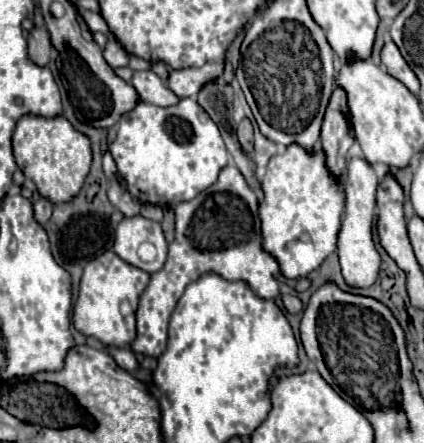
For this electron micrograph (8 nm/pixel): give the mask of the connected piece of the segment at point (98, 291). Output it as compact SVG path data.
M105 250L99 258L93 258L91 262L87 262L83 270L79 296L73 306L73 326L81 334L95 336L107 346L129 346L129 342L135 338L135 314L123 316L119 306L123 300L129 300L135 310L137 300L145 290L147 282L149 282L147 272L123 262L113 250Z

